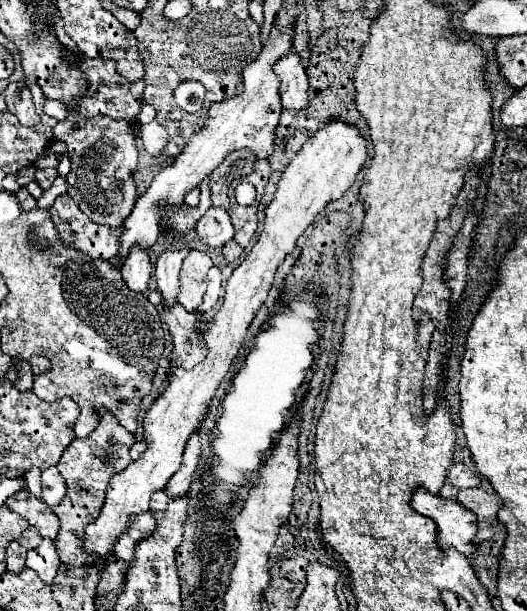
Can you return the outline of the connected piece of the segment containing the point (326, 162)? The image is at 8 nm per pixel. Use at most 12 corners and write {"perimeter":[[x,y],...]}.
{"perimeter":[[339,117],[291,159],[205,329],[143,419],[147,451],[111,479],[85,551],[115,539],[181,465],[275,269],[353,185],[365,137]]}

